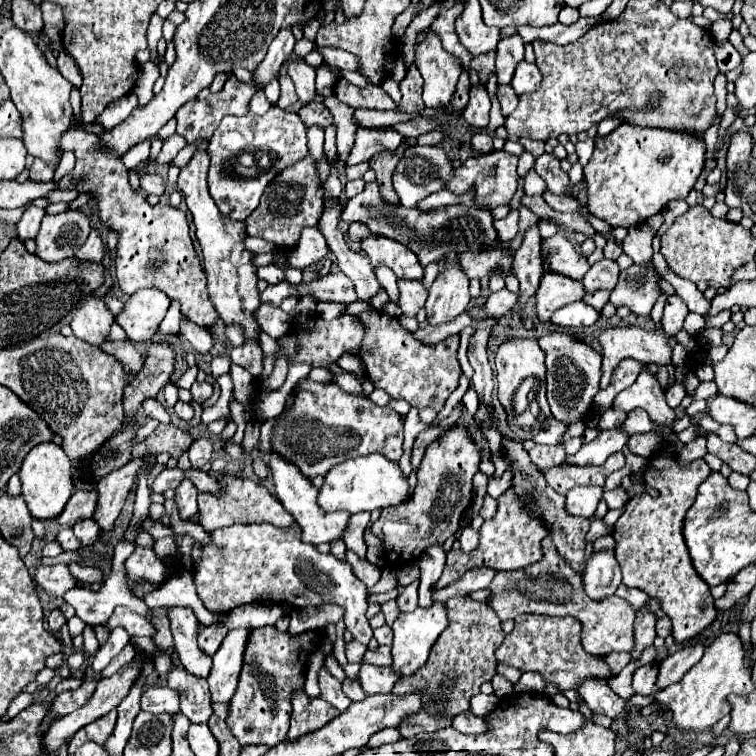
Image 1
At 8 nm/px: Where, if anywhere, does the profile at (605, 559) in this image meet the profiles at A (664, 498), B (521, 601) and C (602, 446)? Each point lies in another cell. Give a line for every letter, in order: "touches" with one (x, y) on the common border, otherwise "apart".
A: touches (618, 565)
B: touches (590, 596)
C: apart

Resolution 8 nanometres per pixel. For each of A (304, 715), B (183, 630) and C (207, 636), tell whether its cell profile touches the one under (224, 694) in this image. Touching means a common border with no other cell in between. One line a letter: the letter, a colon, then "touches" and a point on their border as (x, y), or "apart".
A: apart
B: touches (210, 667)
C: touches (221, 643)

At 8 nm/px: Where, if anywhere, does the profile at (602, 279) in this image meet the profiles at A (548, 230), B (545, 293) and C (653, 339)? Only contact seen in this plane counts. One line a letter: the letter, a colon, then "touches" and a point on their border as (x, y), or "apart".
A: apart
B: touches (583, 286)
C: apart

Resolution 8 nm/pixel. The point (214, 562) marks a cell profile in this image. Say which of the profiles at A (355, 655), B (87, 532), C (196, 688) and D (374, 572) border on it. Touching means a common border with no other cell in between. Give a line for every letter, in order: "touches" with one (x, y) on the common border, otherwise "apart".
A: touches (360, 642)
B: apart
C: apart
D: touches (355, 575)

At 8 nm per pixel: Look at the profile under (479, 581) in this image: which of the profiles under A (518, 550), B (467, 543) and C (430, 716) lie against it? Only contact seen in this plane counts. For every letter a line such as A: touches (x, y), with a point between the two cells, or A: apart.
A: touches (464, 574)
B: apart
C: touches (457, 595)

